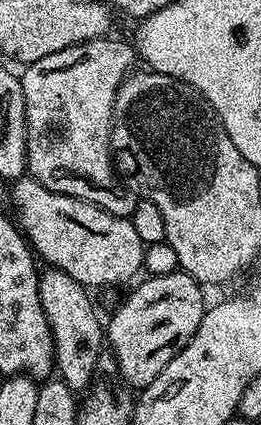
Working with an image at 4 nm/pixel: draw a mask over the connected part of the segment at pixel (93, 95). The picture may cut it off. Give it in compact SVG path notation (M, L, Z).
M100 38L69 46L22 69L27 123L27 172L49 190L97 205L114 216L130 217L136 195L117 175L111 150L111 119L121 82L136 67L137 52L123 40Z

